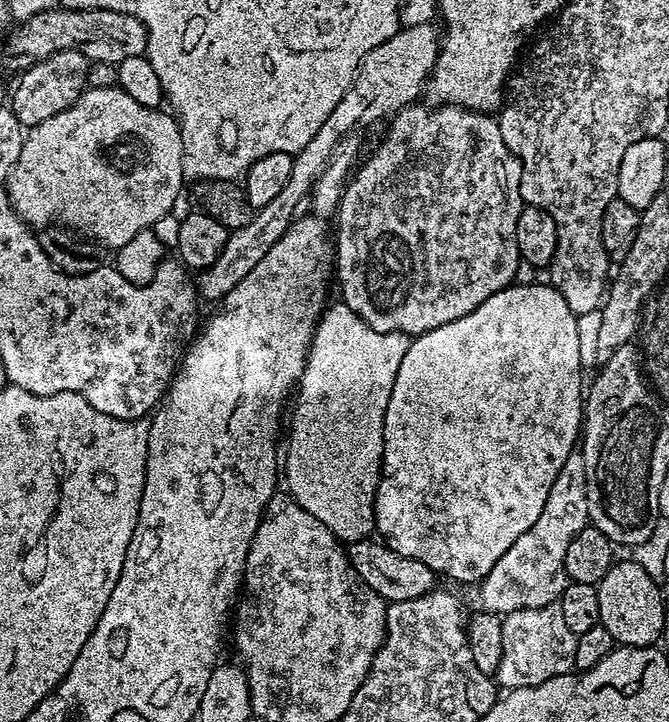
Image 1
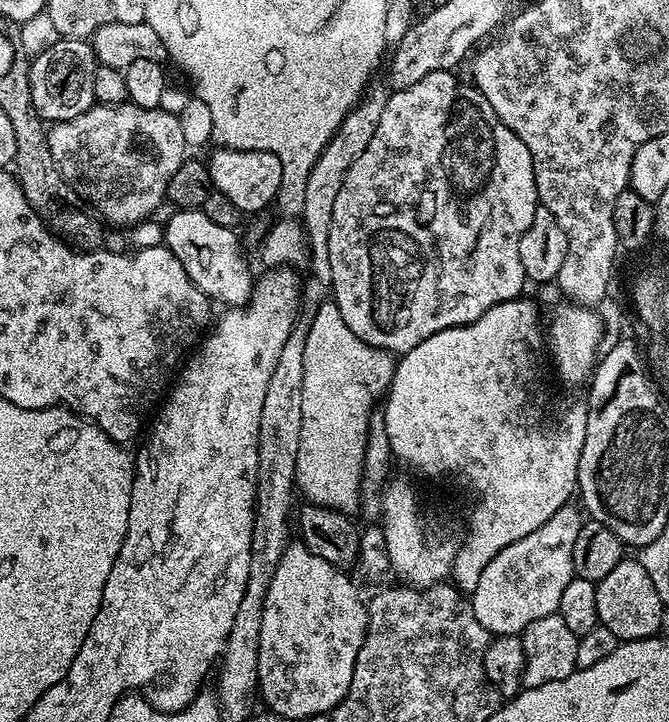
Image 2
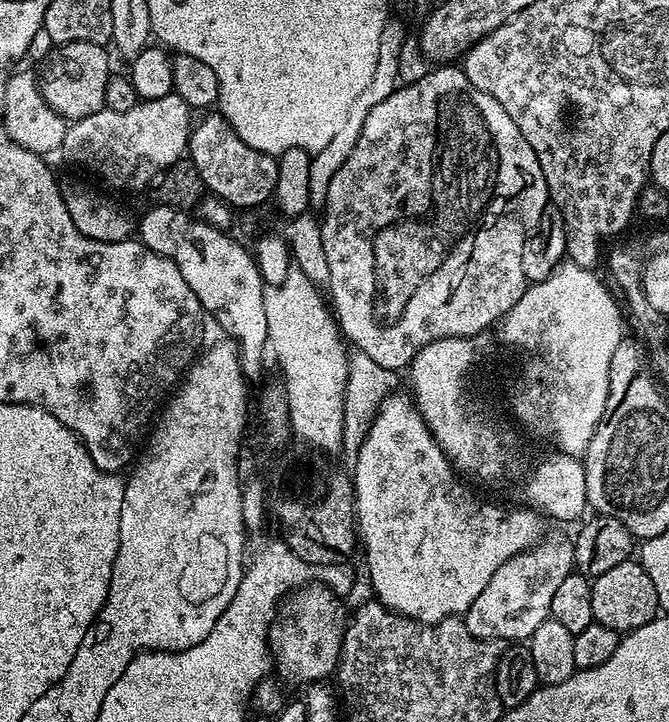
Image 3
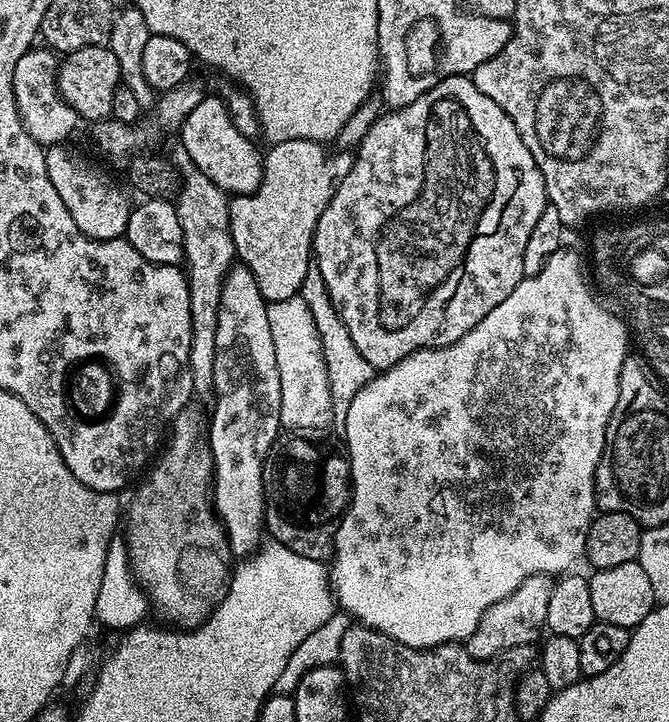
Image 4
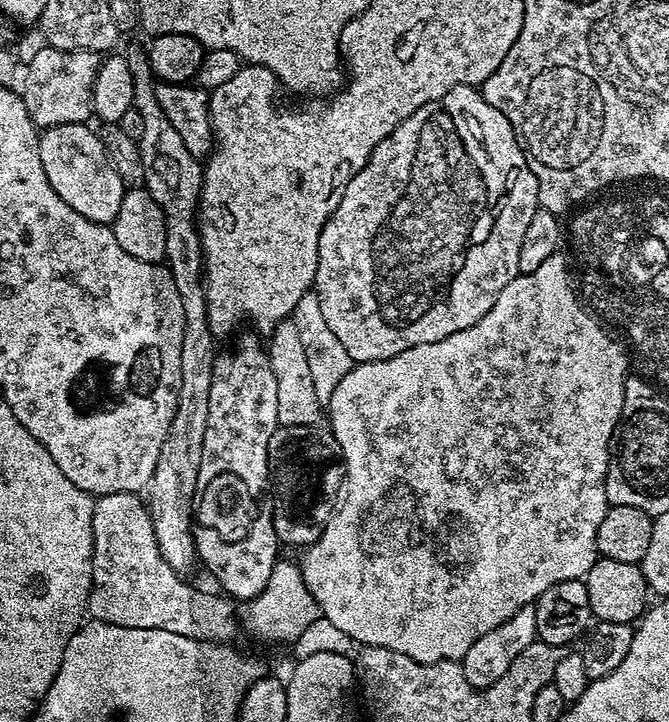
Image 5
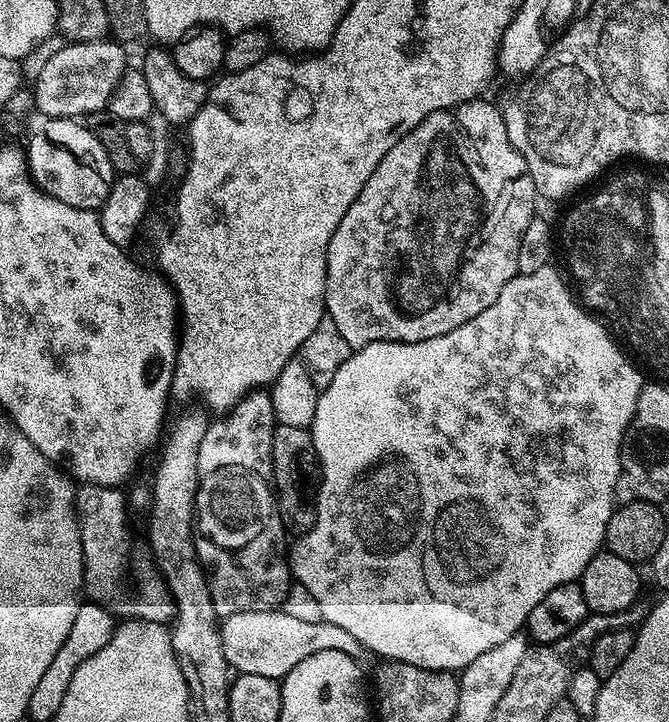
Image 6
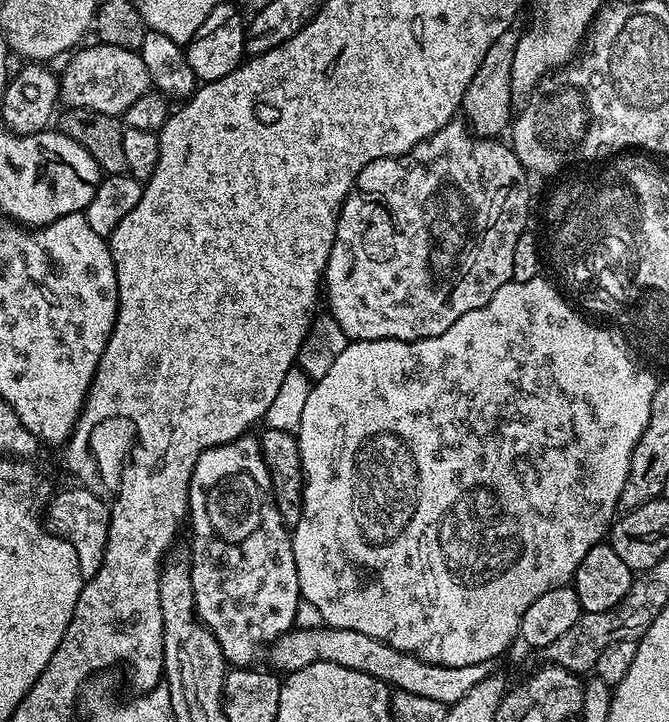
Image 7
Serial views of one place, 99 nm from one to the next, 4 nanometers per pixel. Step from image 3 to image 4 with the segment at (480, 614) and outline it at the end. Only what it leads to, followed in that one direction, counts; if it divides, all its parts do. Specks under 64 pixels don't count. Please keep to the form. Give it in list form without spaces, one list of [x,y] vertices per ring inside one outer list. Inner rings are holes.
[[[531,576],[514,590],[502,602],[494,602],[490,610],[482,614],[474,634],[470,634],[466,641],[469,654],[475,660],[489,660],[502,650],[510,650],[510,646],[536,644],[541,639],[540,631],[546,628],[546,606],[550,603],[550,590],[554,583],[550,576]]]

